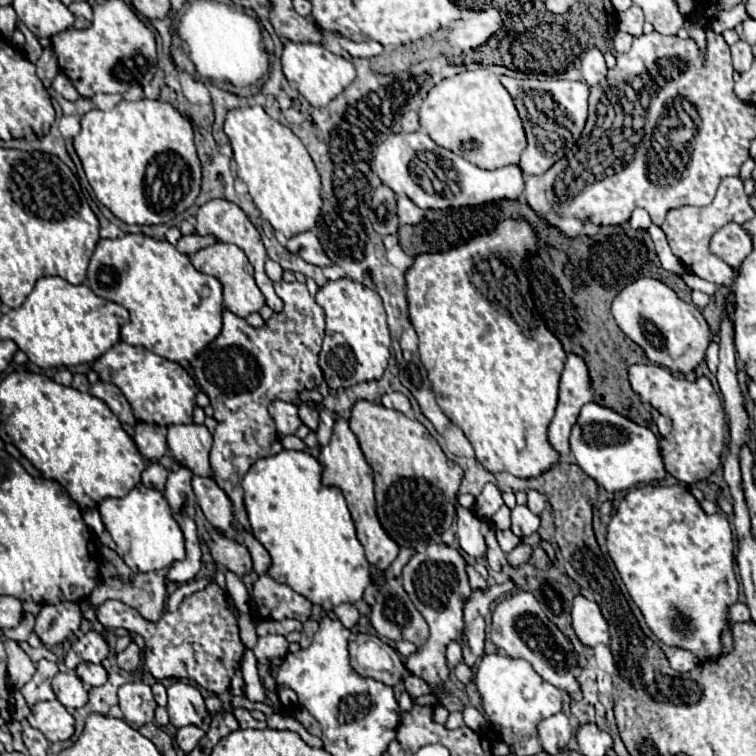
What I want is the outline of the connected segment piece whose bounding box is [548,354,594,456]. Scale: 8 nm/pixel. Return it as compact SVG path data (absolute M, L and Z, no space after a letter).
M568 354L562 380L560 380L560 398L556 414L548 426L548 442L560 456L570 454L568 436L578 418L578 412L584 404L592 402L594 388L586 370L586 364L580 356Z

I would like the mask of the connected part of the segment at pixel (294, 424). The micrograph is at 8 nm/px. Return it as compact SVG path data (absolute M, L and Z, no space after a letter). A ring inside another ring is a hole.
M274 400L274 404L270 404L270 416L276 422L276 428L282 436L286 434L294 434L300 428L300 418L298 418L298 406L290 404L290 402L282 402L282 400Z

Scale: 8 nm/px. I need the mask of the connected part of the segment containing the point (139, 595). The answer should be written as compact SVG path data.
M158 572L136 574L132 584L120 582L114 578L103 578L97 588L91 593L89 601L99 606L107 599L126 602L136 608L142 618L150 622L158 622L164 614L164 598L166 598L166 578Z

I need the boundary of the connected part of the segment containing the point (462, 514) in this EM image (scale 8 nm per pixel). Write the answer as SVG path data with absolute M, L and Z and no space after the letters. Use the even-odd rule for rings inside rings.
M458 506L458 530L456 538L460 542L460 548L472 556L472 558L482 558L486 554L486 542L484 536L490 530L490 524L478 516L474 516L472 510L466 510Z

